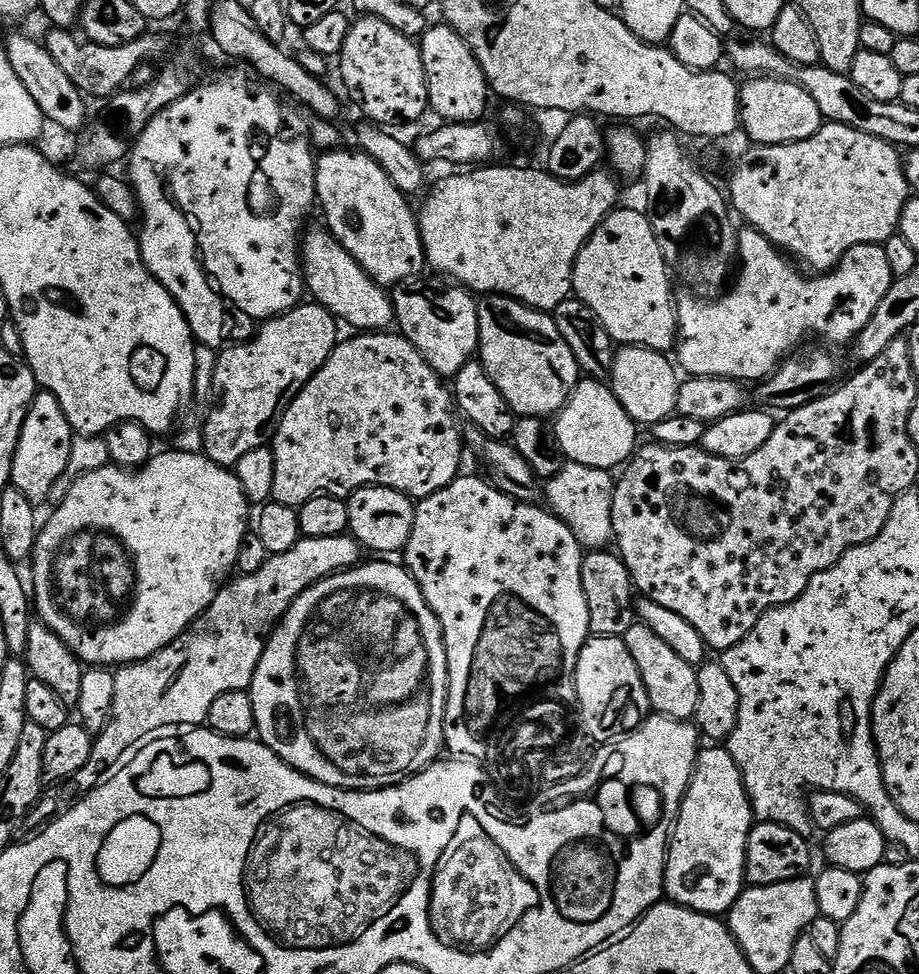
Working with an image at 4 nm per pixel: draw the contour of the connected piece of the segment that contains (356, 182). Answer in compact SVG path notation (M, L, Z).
M341 146L335 150L328 150L316 161L316 198L319 211L324 211L328 219L327 231L332 233L346 251L356 259L370 274L374 283L379 284L385 290L391 290L404 280L411 280L419 277L420 272L426 268L426 257L424 255L424 238L422 235L422 224L412 213L408 205L409 197L390 182L386 170L374 162L363 150L351 152L347 146Z

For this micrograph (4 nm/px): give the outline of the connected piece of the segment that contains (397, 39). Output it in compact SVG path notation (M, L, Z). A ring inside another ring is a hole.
M360 16L357 21L349 27L338 57L340 76L353 102L360 104L361 110L368 115L365 117L377 126L412 124L422 119L430 105L428 75L419 43L373 16Z

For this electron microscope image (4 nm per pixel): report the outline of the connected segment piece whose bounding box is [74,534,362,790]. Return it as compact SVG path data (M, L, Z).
M351 534L334 538L303 537L290 550L277 556L269 555L260 570L237 575L231 582L225 583L214 598L214 602L210 602L210 606L194 621L192 627L184 631L170 646L155 652L148 660L139 660L137 664L117 667L114 672L116 681L112 714L108 724L95 737L91 762L74 778L77 788L86 789L86 782L90 782L90 790L95 789L97 784L109 783L110 773L113 770L128 767L128 761L134 756L132 746L136 740L143 741L148 738L143 736L148 736L151 732L159 733L161 730L173 729L170 727L178 724L203 725L210 714L210 706L214 706L214 702L221 694L226 694L230 690L243 692L251 689L252 679L264 653L264 647L270 643L270 637L288 607L319 580L325 580L326 577L336 572L343 572L346 568L356 567L362 560L360 552L362 553L362 546Z

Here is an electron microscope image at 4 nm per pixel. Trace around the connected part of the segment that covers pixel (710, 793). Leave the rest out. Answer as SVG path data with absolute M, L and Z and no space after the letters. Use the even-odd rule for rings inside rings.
M701 747L696 753L692 782L686 790L684 801L680 803L680 814L673 827L668 858L664 862L664 891L667 899L710 916L723 917L727 914L746 887L746 842L753 823L752 800L748 797L744 779L738 770L738 762L730 758L727 747Z

